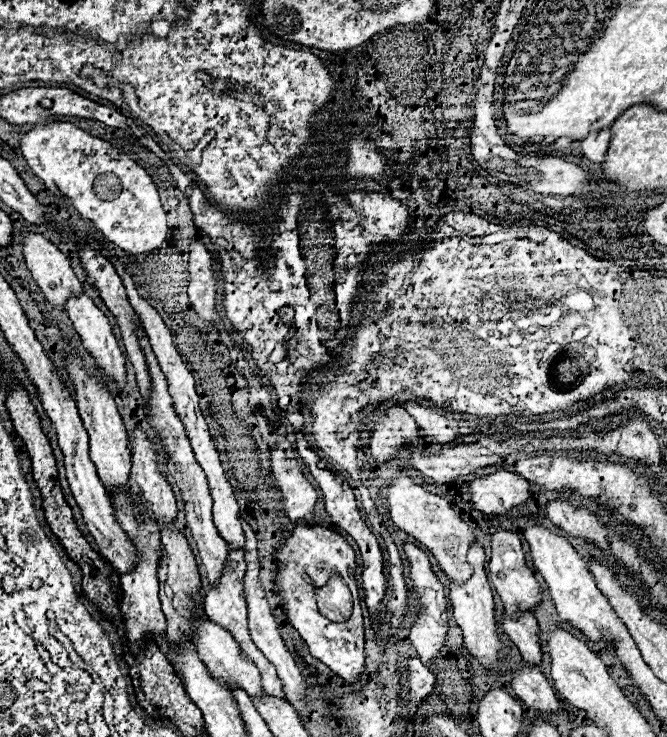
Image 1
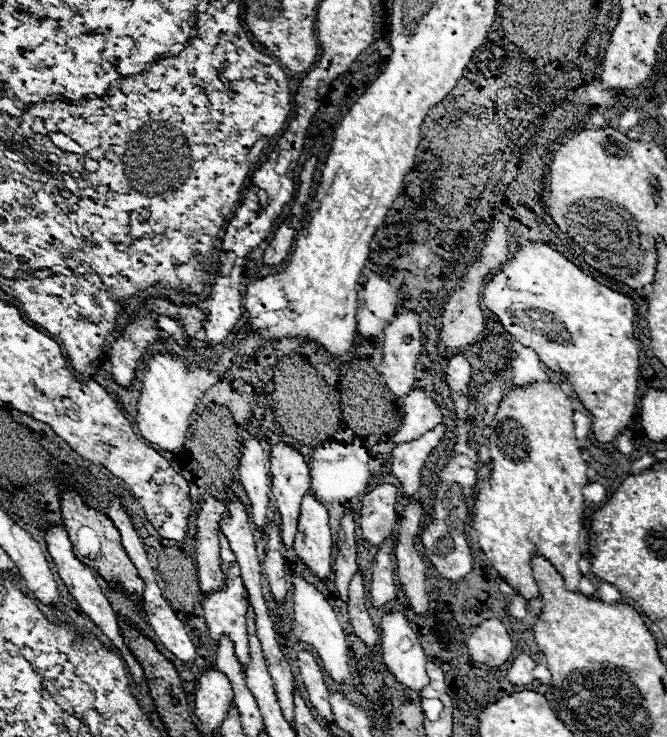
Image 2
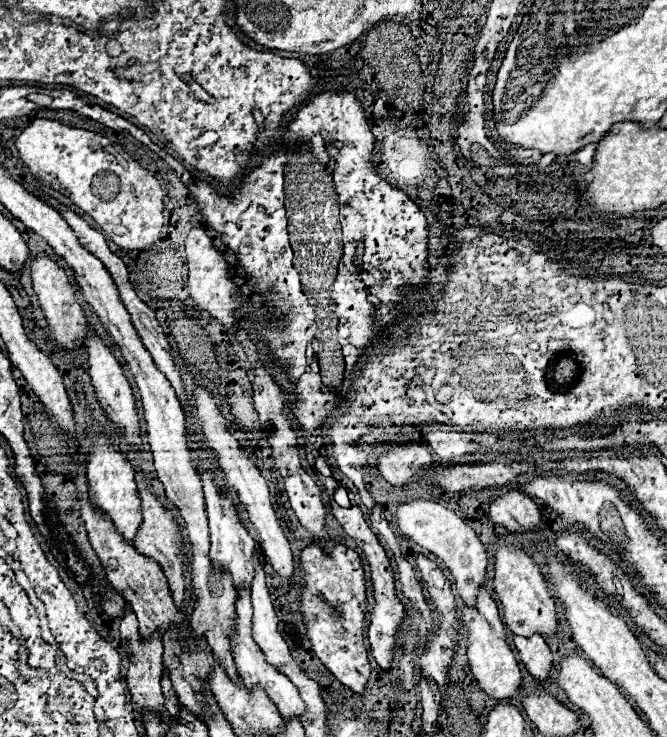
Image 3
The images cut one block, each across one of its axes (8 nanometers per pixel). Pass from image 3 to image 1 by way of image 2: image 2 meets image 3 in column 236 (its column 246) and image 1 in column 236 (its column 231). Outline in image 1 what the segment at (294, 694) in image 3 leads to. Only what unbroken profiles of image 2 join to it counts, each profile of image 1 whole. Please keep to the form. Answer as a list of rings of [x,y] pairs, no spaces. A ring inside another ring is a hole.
[[[228,550],[228,564],[224,564],[224,572],[222,572],[220,580],[214,586],[208,586],[208,590],[204,594],[204,608],[202,610],[206,612],[206,616],[210,620],[228,628],[228,632],[232,632],[232,636],[238,640],[242,652],[258,666],[264,692],[270,692],[270,696],[276,696],[276,698],[286,698],[286,694],[282,692],[282,684],[276,676],[274,666],[266,660],[266,656],[256,648],[256,644],[250,638],[248,622],[246,622],[246,600],[244,600],[244,592],[242,592],[242,578],[244,578],[244,556],[242,556],[240,550]]]

